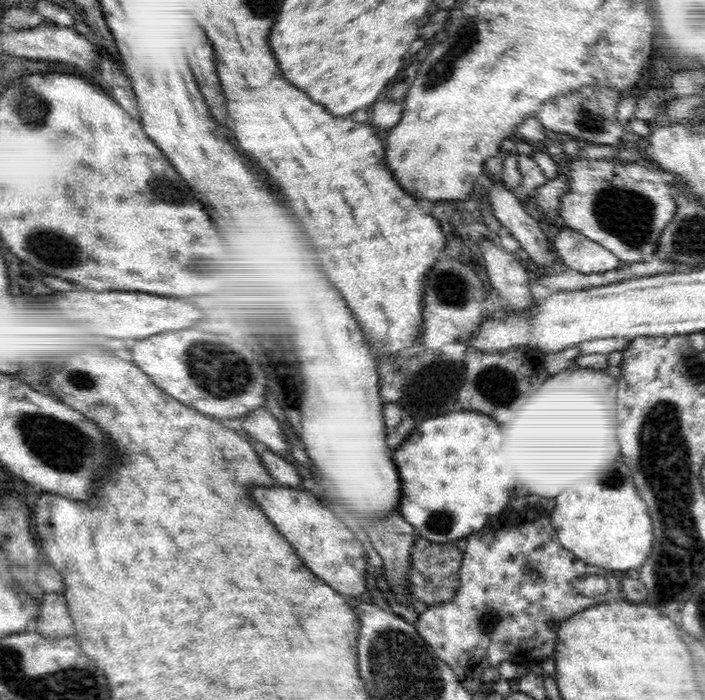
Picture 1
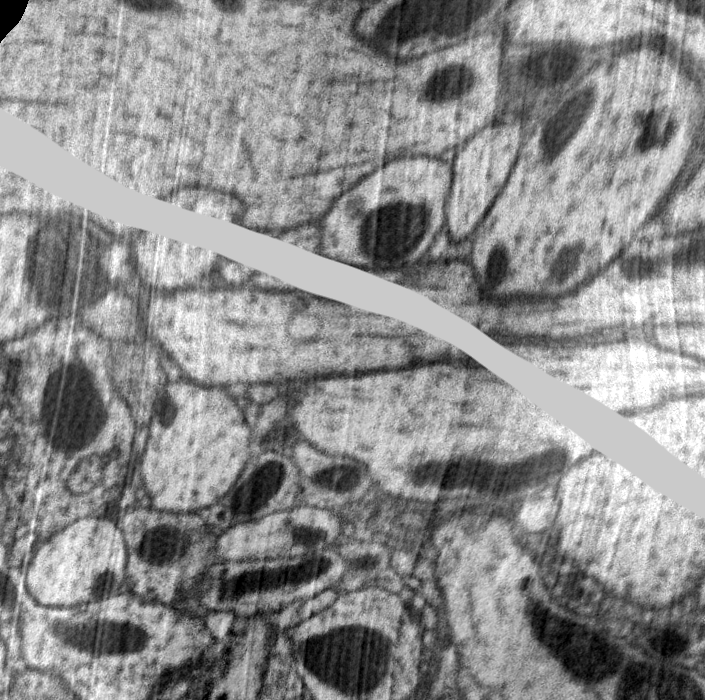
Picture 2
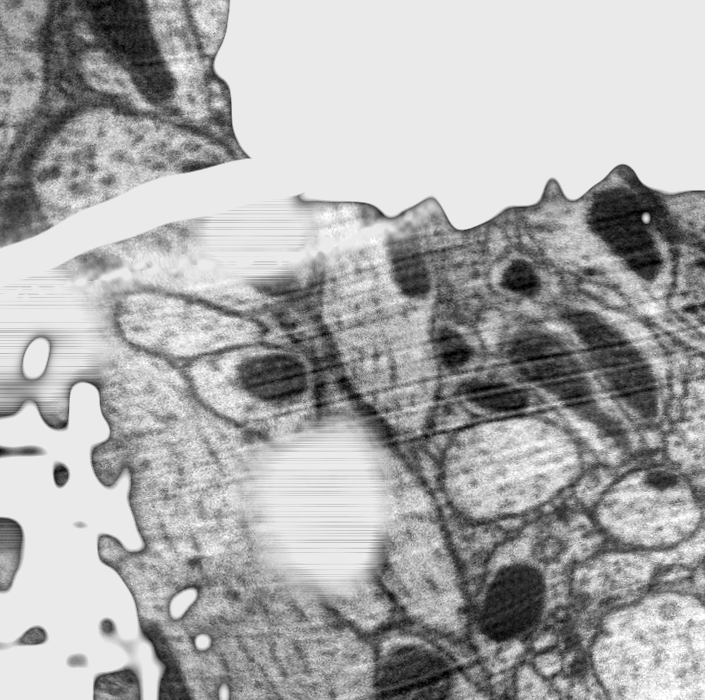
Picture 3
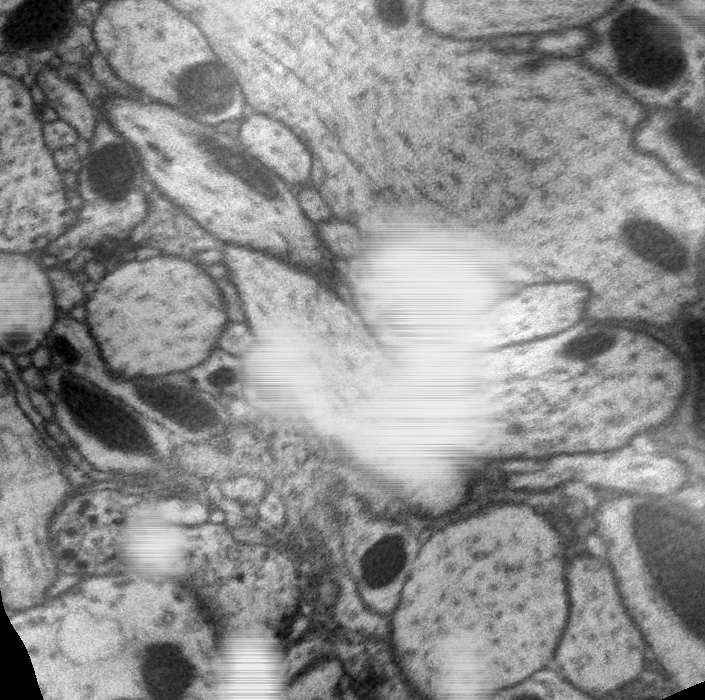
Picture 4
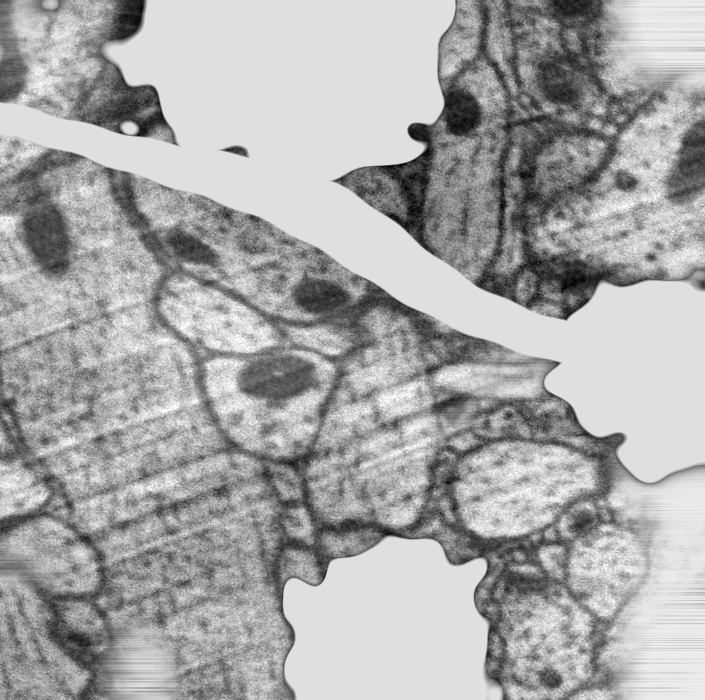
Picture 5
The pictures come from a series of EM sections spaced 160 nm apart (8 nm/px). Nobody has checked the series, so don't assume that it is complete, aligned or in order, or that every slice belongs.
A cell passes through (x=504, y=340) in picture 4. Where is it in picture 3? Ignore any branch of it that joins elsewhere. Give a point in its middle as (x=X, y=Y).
(x=171, y=327)

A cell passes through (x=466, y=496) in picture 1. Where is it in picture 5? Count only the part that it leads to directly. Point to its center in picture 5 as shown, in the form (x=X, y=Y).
(x=509, y=489)

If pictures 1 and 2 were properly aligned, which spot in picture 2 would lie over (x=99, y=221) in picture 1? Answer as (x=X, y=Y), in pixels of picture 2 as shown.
(x=583, y=149)

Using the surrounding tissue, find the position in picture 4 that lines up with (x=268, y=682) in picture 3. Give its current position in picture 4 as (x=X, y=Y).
(x=310, y=35)

